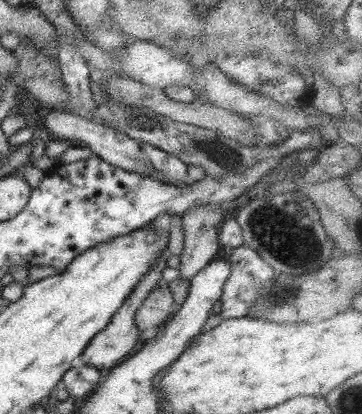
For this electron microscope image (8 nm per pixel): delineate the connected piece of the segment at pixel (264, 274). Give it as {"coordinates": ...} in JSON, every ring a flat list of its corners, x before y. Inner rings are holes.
{"coordinates":[[247,244,234,248,227,262,231,272,222,287,220,317,241,318,276,272]]}

